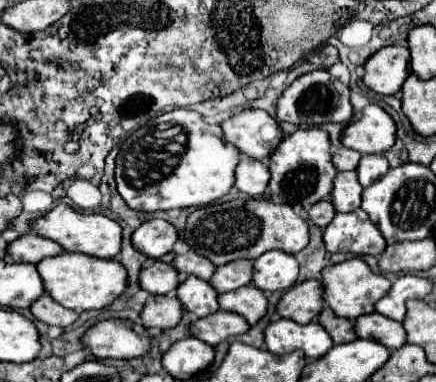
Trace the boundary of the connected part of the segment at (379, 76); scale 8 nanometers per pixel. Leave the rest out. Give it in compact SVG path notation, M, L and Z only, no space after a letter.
M398 45L382 47L364 67L366 75L362 81L368 89L380 95L396 95L402 89L404 79L410 75L410 51Z

